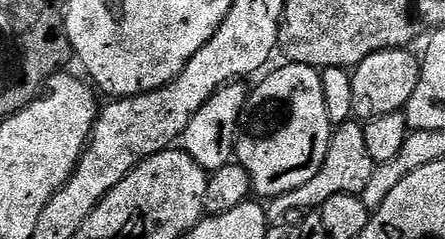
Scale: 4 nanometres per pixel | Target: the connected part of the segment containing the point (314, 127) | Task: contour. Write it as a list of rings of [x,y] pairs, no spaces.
[[[298,62],[284,65],[278,70],[270,69],[264,75],[266,78],[251,90],[247,98],[247,110],[250,115],[253,113],[253,119],[249,122],[249,131],[246,134],[244,131],[235,143],[236,161],[245,169],[247,176],[251,176],[253,194],[261,200],[272,200],[287,192],[295,192],[303,188],[307,180],[315,180],[315,172],[323,168],[329,141],[333,138],[334,127],[327,116],[327,100],[323,100],[321,70]]]

